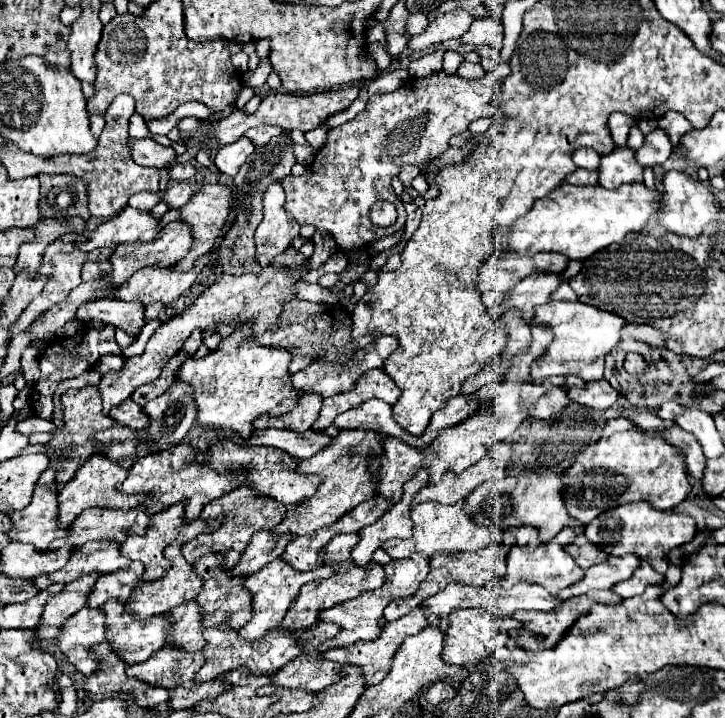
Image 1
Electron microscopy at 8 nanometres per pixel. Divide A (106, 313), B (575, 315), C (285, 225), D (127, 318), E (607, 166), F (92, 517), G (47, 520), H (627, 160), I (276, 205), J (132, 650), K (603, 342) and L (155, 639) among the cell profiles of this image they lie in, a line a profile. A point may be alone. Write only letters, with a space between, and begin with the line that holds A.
A D
B K
C I
E H
F
G
J L

